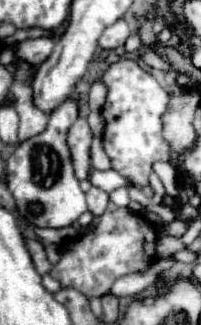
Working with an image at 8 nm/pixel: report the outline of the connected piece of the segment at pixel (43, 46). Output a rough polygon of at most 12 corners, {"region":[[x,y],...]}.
{"region":[[26,38],[16,58],[42,64],[54,50],[52,38]]}

